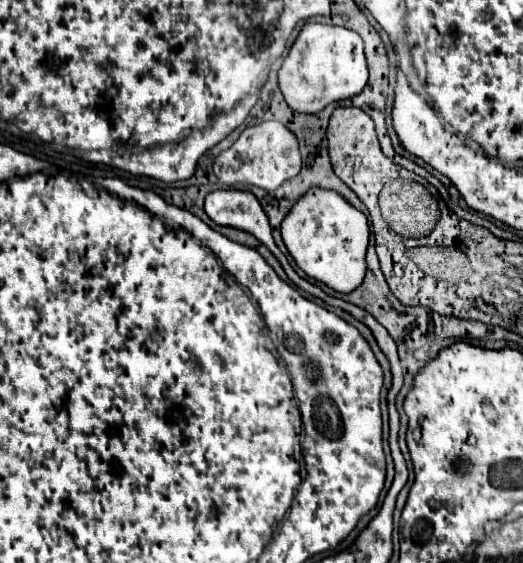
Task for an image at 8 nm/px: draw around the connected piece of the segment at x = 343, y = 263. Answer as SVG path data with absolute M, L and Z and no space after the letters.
M311 189L303 201L295 203L289 217L281 223L283 243L295 263L313 279L325 283L339 293L351 293L361 285L365 275L365 251L369 241L367 217L351 207L339 193L327 189Z

